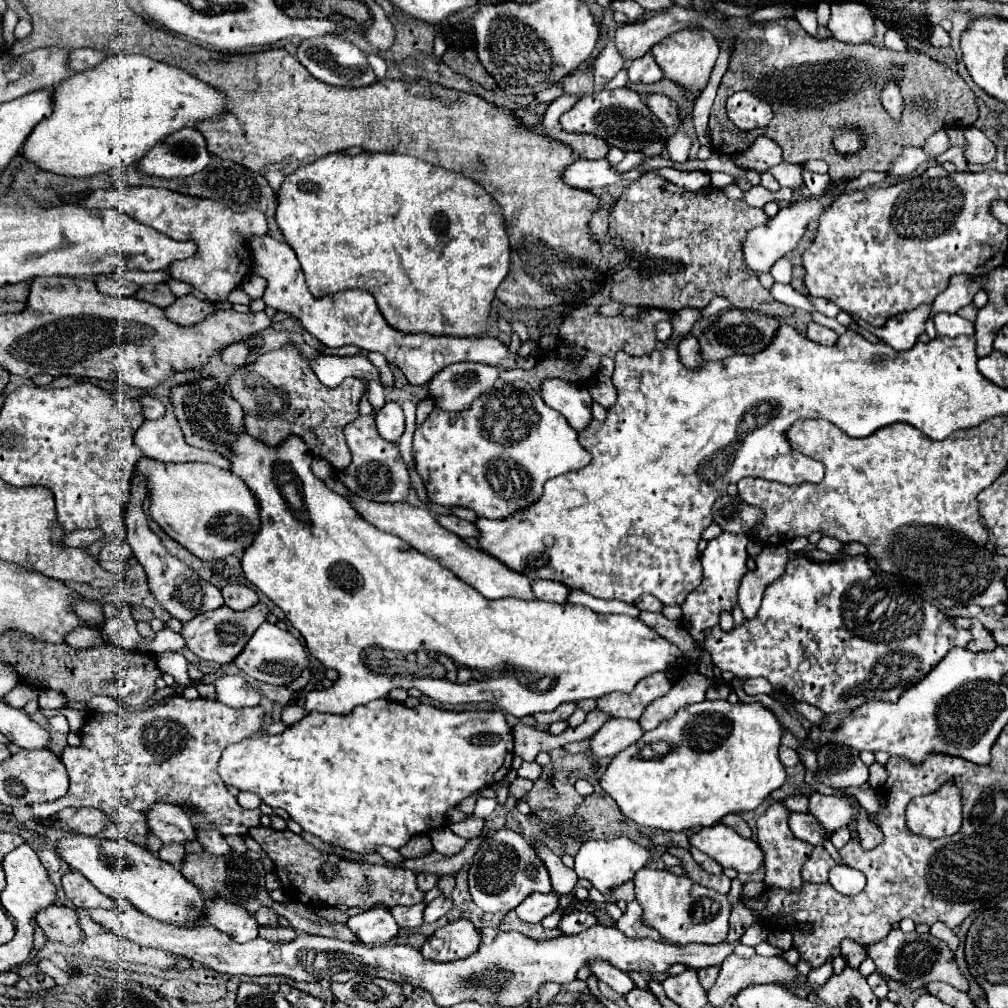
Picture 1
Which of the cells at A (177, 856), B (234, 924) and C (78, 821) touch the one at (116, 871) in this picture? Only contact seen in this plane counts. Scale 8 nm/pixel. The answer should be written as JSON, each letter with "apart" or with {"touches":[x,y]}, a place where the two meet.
{"A":{"touches":[166,861]},"B":{"touches":[204,909]},"C":{"touches":[82,834]}}

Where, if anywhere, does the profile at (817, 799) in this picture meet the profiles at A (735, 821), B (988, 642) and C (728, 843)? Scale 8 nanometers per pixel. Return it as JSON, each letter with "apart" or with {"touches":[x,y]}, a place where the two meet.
{"A":"apart","B":"apart","C":"apart"}

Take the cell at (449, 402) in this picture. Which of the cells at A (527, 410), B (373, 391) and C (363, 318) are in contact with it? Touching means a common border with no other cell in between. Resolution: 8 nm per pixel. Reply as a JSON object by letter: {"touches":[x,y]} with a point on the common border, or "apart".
{"A":{"touches":[471,404]},"B":"apart","C":{"touches":[464,361]}}

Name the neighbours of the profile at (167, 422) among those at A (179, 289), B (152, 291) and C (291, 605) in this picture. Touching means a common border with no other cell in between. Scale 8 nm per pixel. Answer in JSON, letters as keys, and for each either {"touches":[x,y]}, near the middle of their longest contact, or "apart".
{"A":"apart","B":"apart","C":{"touches":[195,446]}}

